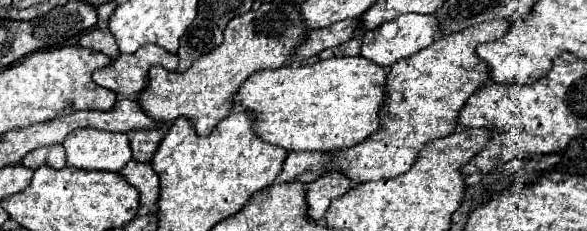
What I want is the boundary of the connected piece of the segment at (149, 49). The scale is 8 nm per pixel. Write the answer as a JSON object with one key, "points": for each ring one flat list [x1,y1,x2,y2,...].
{"points":[[148,44,134,54,120,54,110,66,94,72,94,82,126,98,136,98,148,86,148,70,160,64,166,70,176,70,178,56]]}

